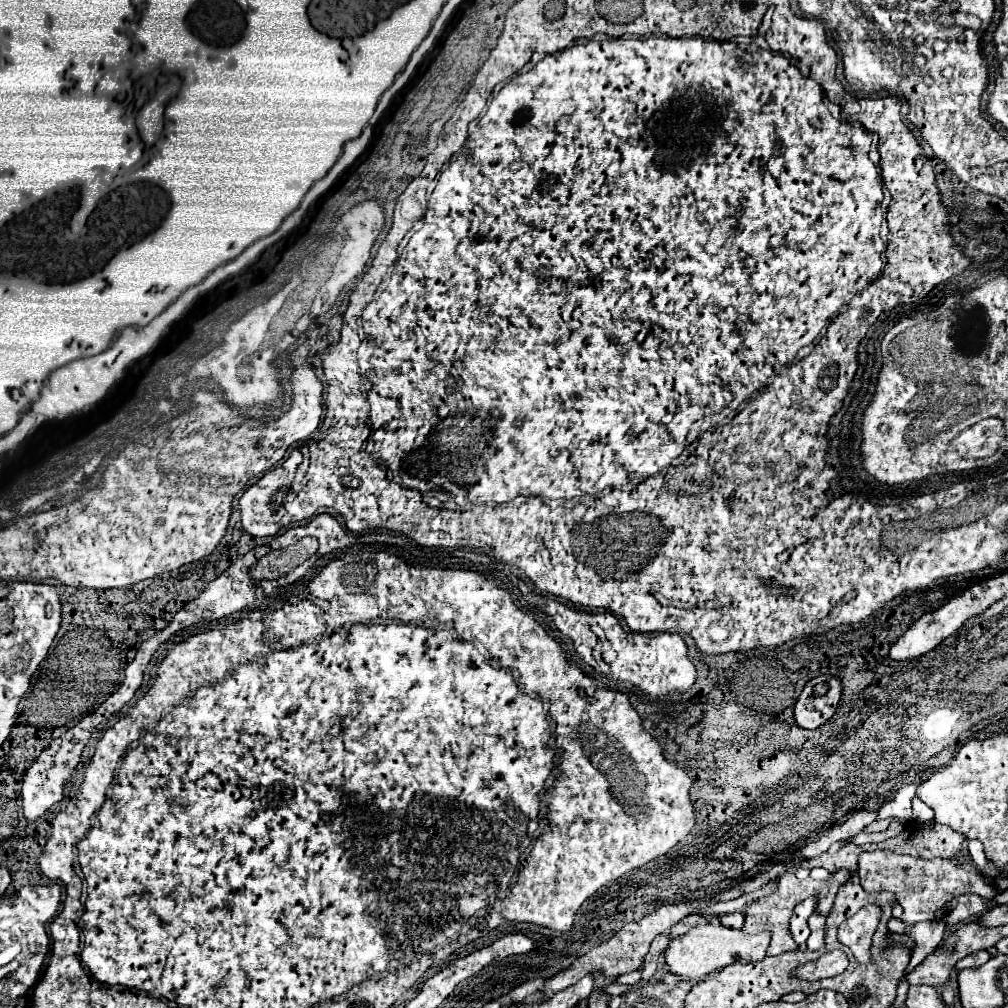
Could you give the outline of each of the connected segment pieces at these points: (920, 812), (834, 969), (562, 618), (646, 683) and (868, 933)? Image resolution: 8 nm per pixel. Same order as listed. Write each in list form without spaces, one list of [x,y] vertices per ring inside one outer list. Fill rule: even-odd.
[[[915,798],[913,800],[913,818],[919,822],[929,822],[933,820],[933,810],[927,804],[923,804],[919,798]]]
[[[829,950],[817,960],[795,968],[793,976],[807,981],[821,980],[843,973],[848,964],[847,954],[843,950]]]
[[[551,600],[551,602],[543,608],[543,612],[547,612],[547,614],[553,618],[555,626],[561,630],[561,634],[573,640],[573,646],[575,646],[575,650],[579,652],[579,656],[581,656],[587,664],[593,664],[591,652],[593,652],[595,636],[593,636],[589,624],[587,624],[587,618],[589,618],[589,616],[587,616],[586,612],[577,612],[575,608],[567,606],[567,604],[561,604],[561,602],[557,602],[557,600]]]
[[[609,612],[595,615],[597,624],[605,632],[605,662],[613,664],[613,672],[623,676],[623,682],[643,688],[651,698],[665,696],[673,690],[687,690],[695,682],[695,666],[687,658],[687,646],[676,633],[664,632],[653,637],[625,632],[616,617]]]
[[[869,904],[839,926],[839,942],[847,946],[861,964],[868,964],[871,960],[872,936],[876,932],[880,917],[881,908]]]

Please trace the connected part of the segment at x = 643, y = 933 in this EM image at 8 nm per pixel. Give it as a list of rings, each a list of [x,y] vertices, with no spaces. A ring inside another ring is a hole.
[[[736,884],[720,894],[717,894],[710,900],[697,900],[697,902],[693,902],[693,904],[671,904],[661,906],[657,912],[653,912],[653,914],[641,918],[639,922],[629,922],[629,924],[625,924],[625,926],[623,926],[619,932],[615,932],[607,942],[599,944],[597,948],[593,948],[593,950],[587,952],[585,956],[577,958],[567,970],[561,970],[561,972],[557,972],[553,978],[549,978],[549,980],[545,982],[543,996],[545,996],[545,998],[551,998],[555,992],[565,990],[567,986],[573,986],[577,980],[581,980],[581,978],[587,976],[587,974],[601,972],[603,976],[615,980],[615,978],[621,976],[621,974],[627,974],[627,972],[637,970],[637,968],[643,964],[643,958],[645,958],[645,954],[649,952],[649,946],[651,946],[651,942],[655,940],[657,934],[661,934],[663,930],[671,928],[673,924],[681,922],[685,916],[689,916],[689,914],[693,914],[693,912],[699,912],[699,910],[703,910],[703,908],[707,908],[707,906],[711,906],[711,904],[717,902],[730,901],[742,896],[743,892],[738,885],[739,884]]]

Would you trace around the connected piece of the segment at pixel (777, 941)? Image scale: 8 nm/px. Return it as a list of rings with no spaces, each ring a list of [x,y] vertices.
[[[839,870],[835,874],[831,874],[829,880],[817,881],[808,877],[804,880],[797,880],[795,874],[785,874],[779,882],[779,890],[767,898],[759,898],[755,900],[753,904],[749,904],[745,908],[745,924],[743,924],[743,932],[745,934],[757,934],[757,932],[771,932],[771,944],[767,948],[767,956],[777,956],[777,954],[783,954],[783,952],[789,952],[791,948],[791,936],[789,936],[789,916],[793,914],[793,908],[801,902],[801,898],[809,896],[817,896],[819,898],[819,906],[817,906],[817,912],[821,914],[829,914],[831,906],[833,906],[833,900],[837,896],[837,890],[849,880],[849,872],[847,870]]]

